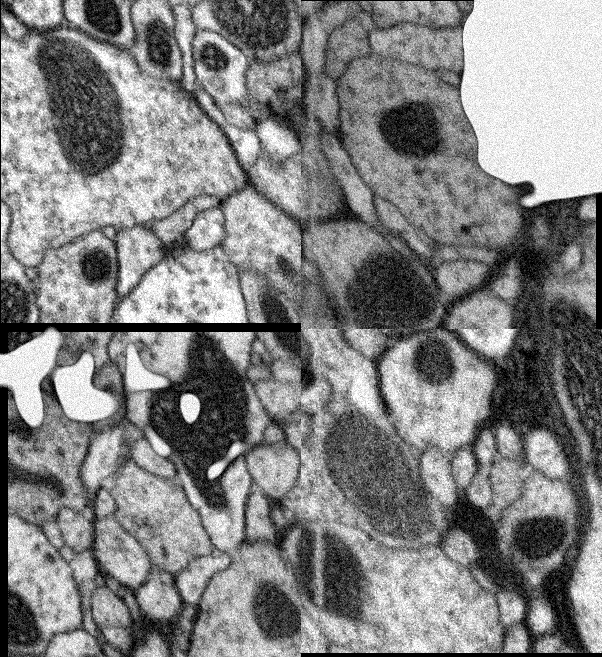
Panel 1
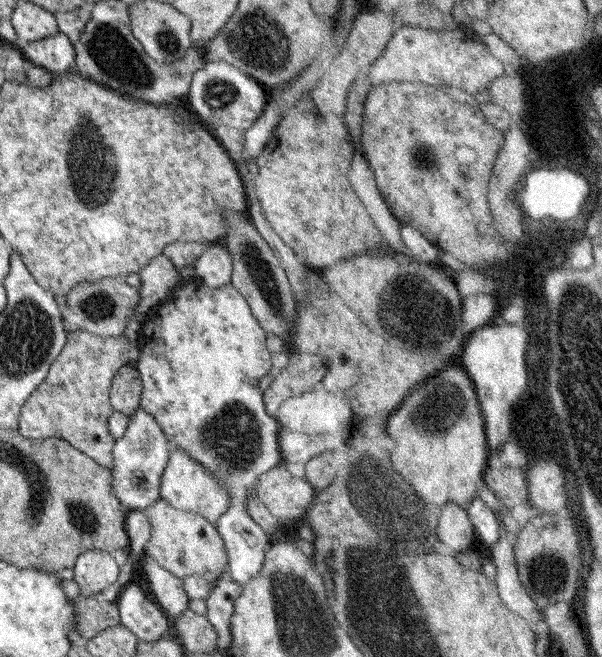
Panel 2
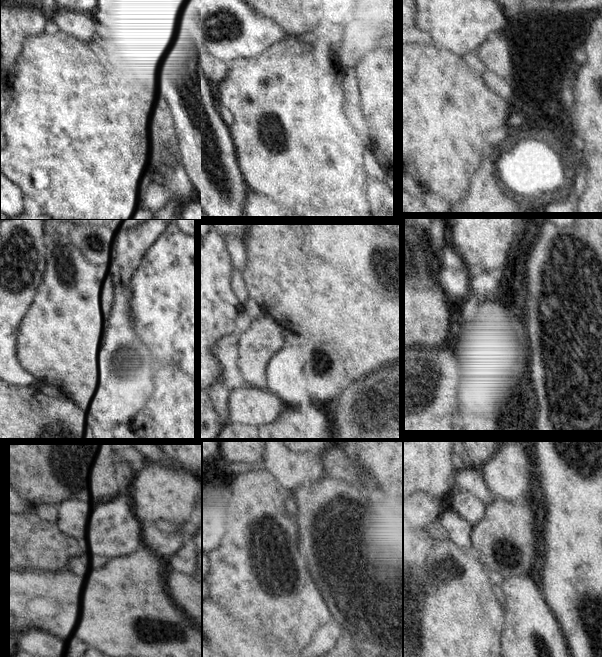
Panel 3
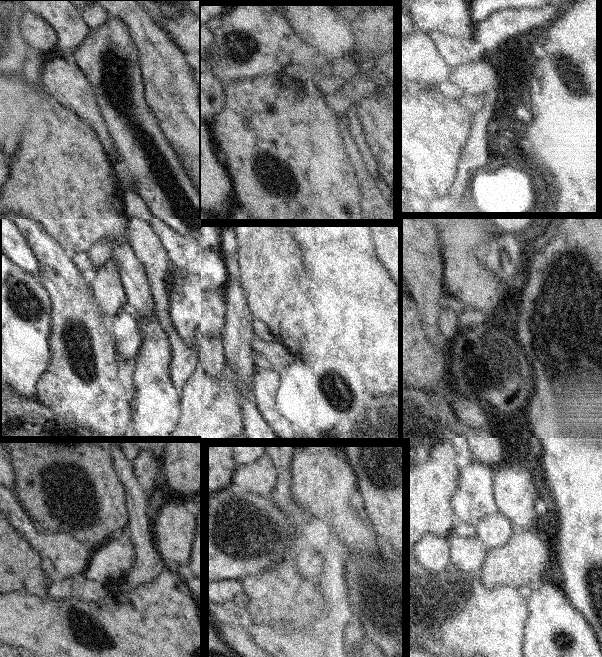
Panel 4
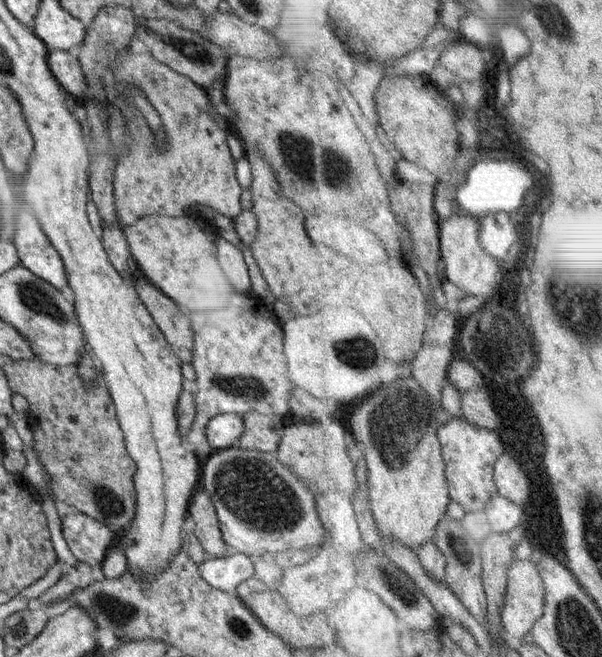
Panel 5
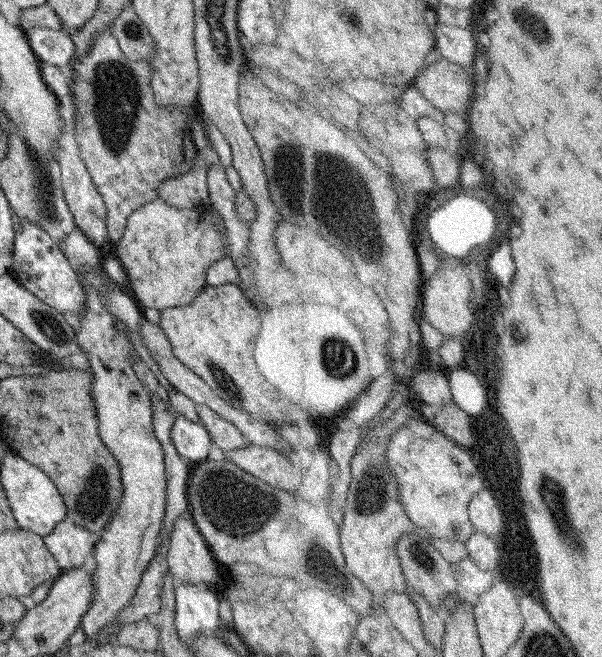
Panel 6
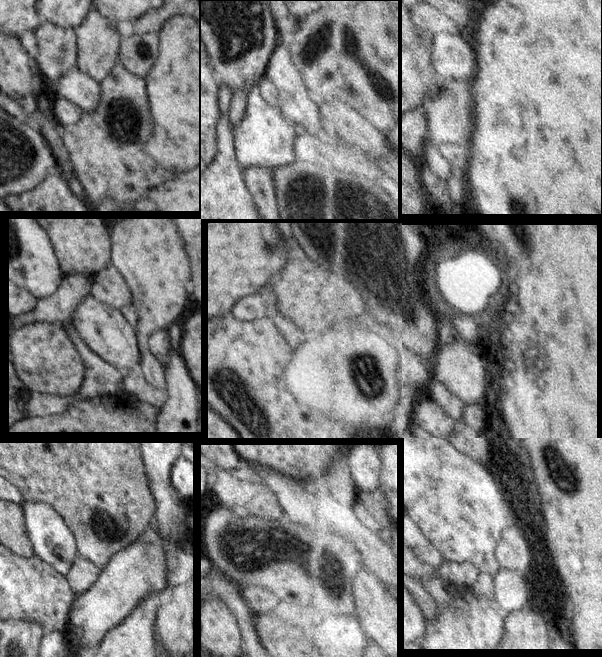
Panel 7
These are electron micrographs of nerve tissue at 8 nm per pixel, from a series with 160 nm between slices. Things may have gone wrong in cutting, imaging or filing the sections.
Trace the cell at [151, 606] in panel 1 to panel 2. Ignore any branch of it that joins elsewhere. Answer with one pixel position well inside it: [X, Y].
[194, 633]

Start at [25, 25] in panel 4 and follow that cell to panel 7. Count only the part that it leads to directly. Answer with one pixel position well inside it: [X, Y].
[63, 2]

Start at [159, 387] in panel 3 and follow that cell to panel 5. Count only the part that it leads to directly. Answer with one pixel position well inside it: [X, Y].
[238, 353]

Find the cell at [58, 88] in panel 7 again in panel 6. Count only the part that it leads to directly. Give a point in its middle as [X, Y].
[51, 46]

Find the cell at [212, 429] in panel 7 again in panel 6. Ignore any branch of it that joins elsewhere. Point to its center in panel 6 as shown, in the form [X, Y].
[222, 434]

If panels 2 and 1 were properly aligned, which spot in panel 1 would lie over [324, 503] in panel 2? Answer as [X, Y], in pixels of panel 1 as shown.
[304, 475]

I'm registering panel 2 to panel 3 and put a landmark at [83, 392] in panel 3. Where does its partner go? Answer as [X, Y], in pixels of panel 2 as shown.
[105, 456]

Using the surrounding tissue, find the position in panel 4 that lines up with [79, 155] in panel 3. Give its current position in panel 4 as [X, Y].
[59, 192]

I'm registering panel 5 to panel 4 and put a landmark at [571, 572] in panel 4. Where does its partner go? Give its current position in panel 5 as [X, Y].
[573, 542]

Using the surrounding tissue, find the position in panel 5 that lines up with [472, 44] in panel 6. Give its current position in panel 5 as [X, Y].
[474, 20]

